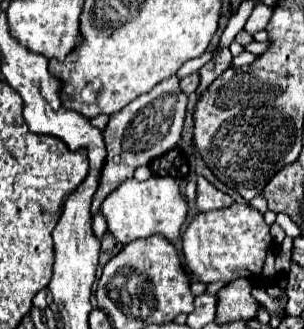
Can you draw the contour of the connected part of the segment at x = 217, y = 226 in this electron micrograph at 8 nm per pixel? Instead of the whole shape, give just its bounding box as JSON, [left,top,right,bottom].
[183,202,279,284]

